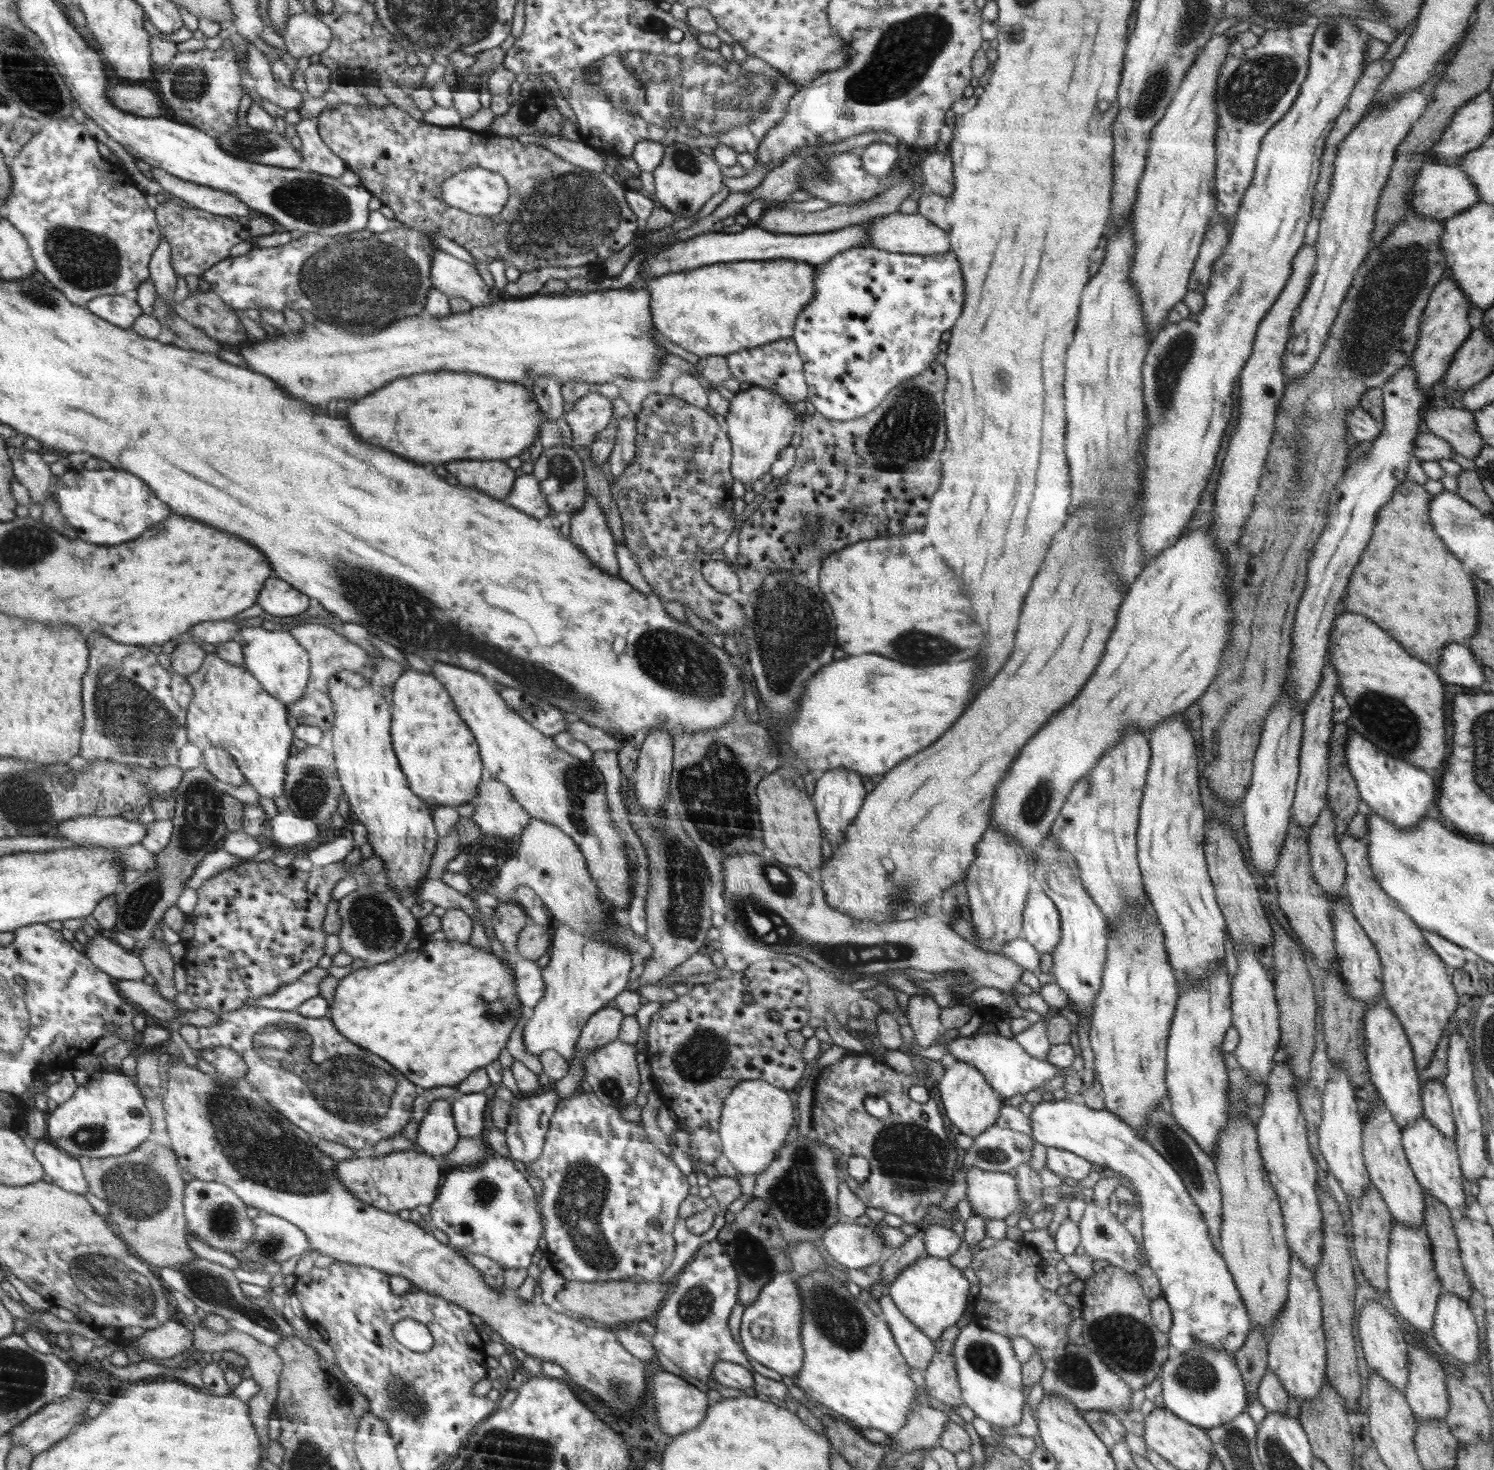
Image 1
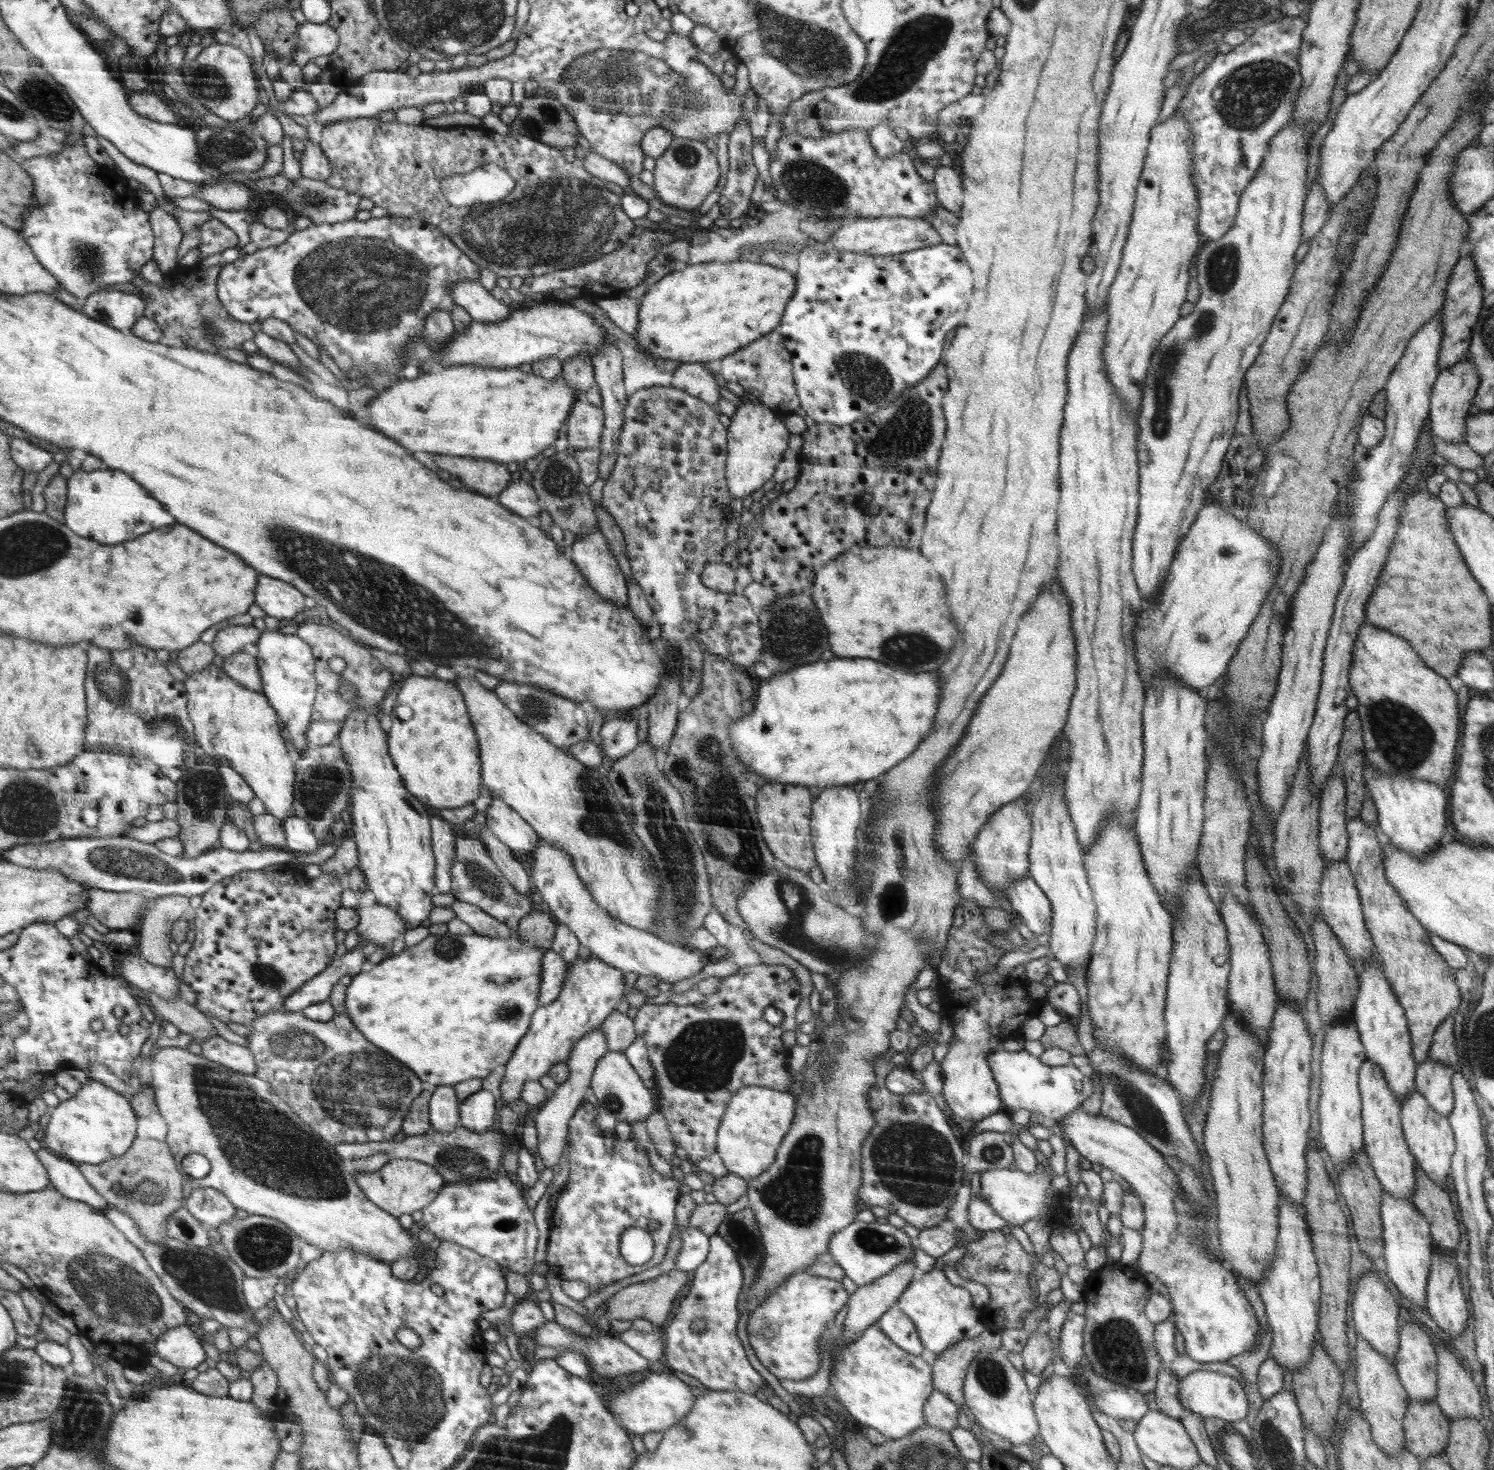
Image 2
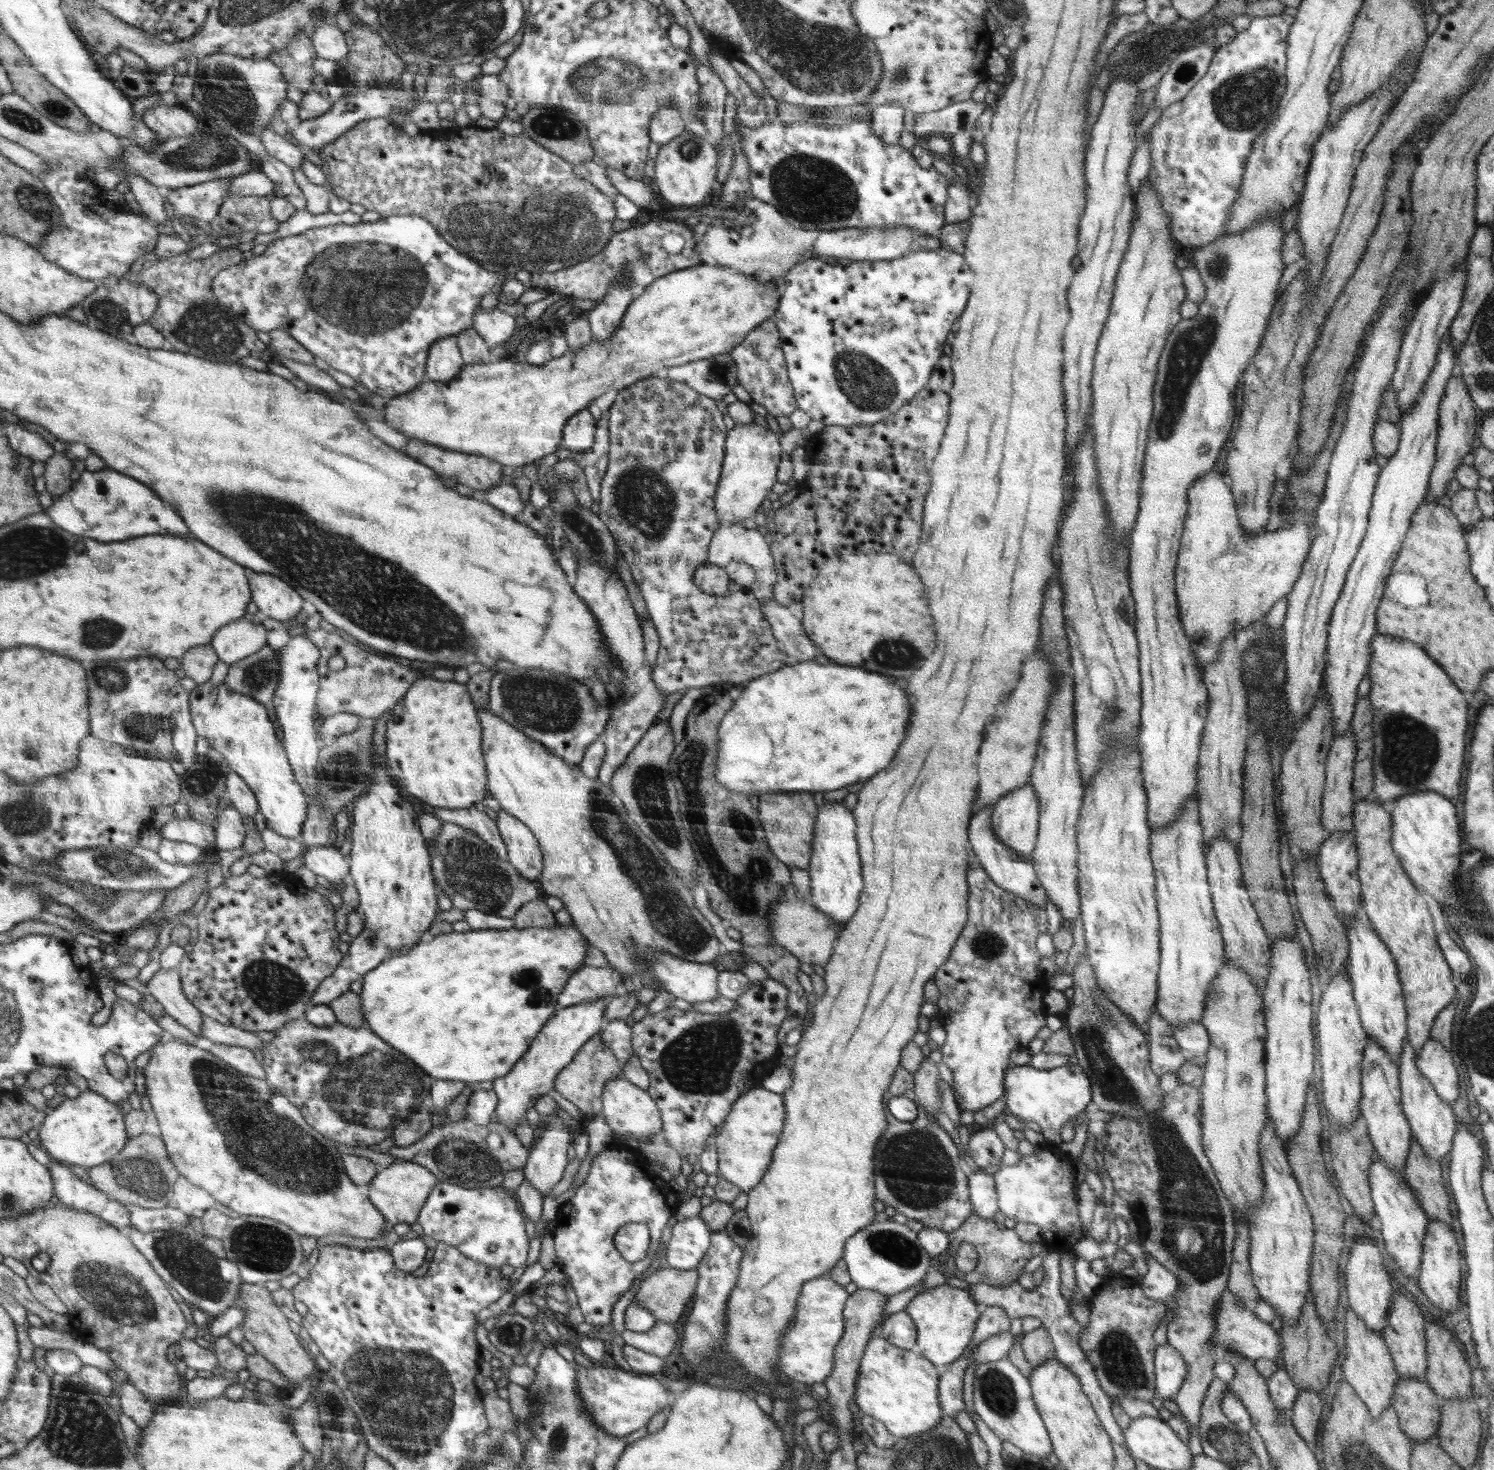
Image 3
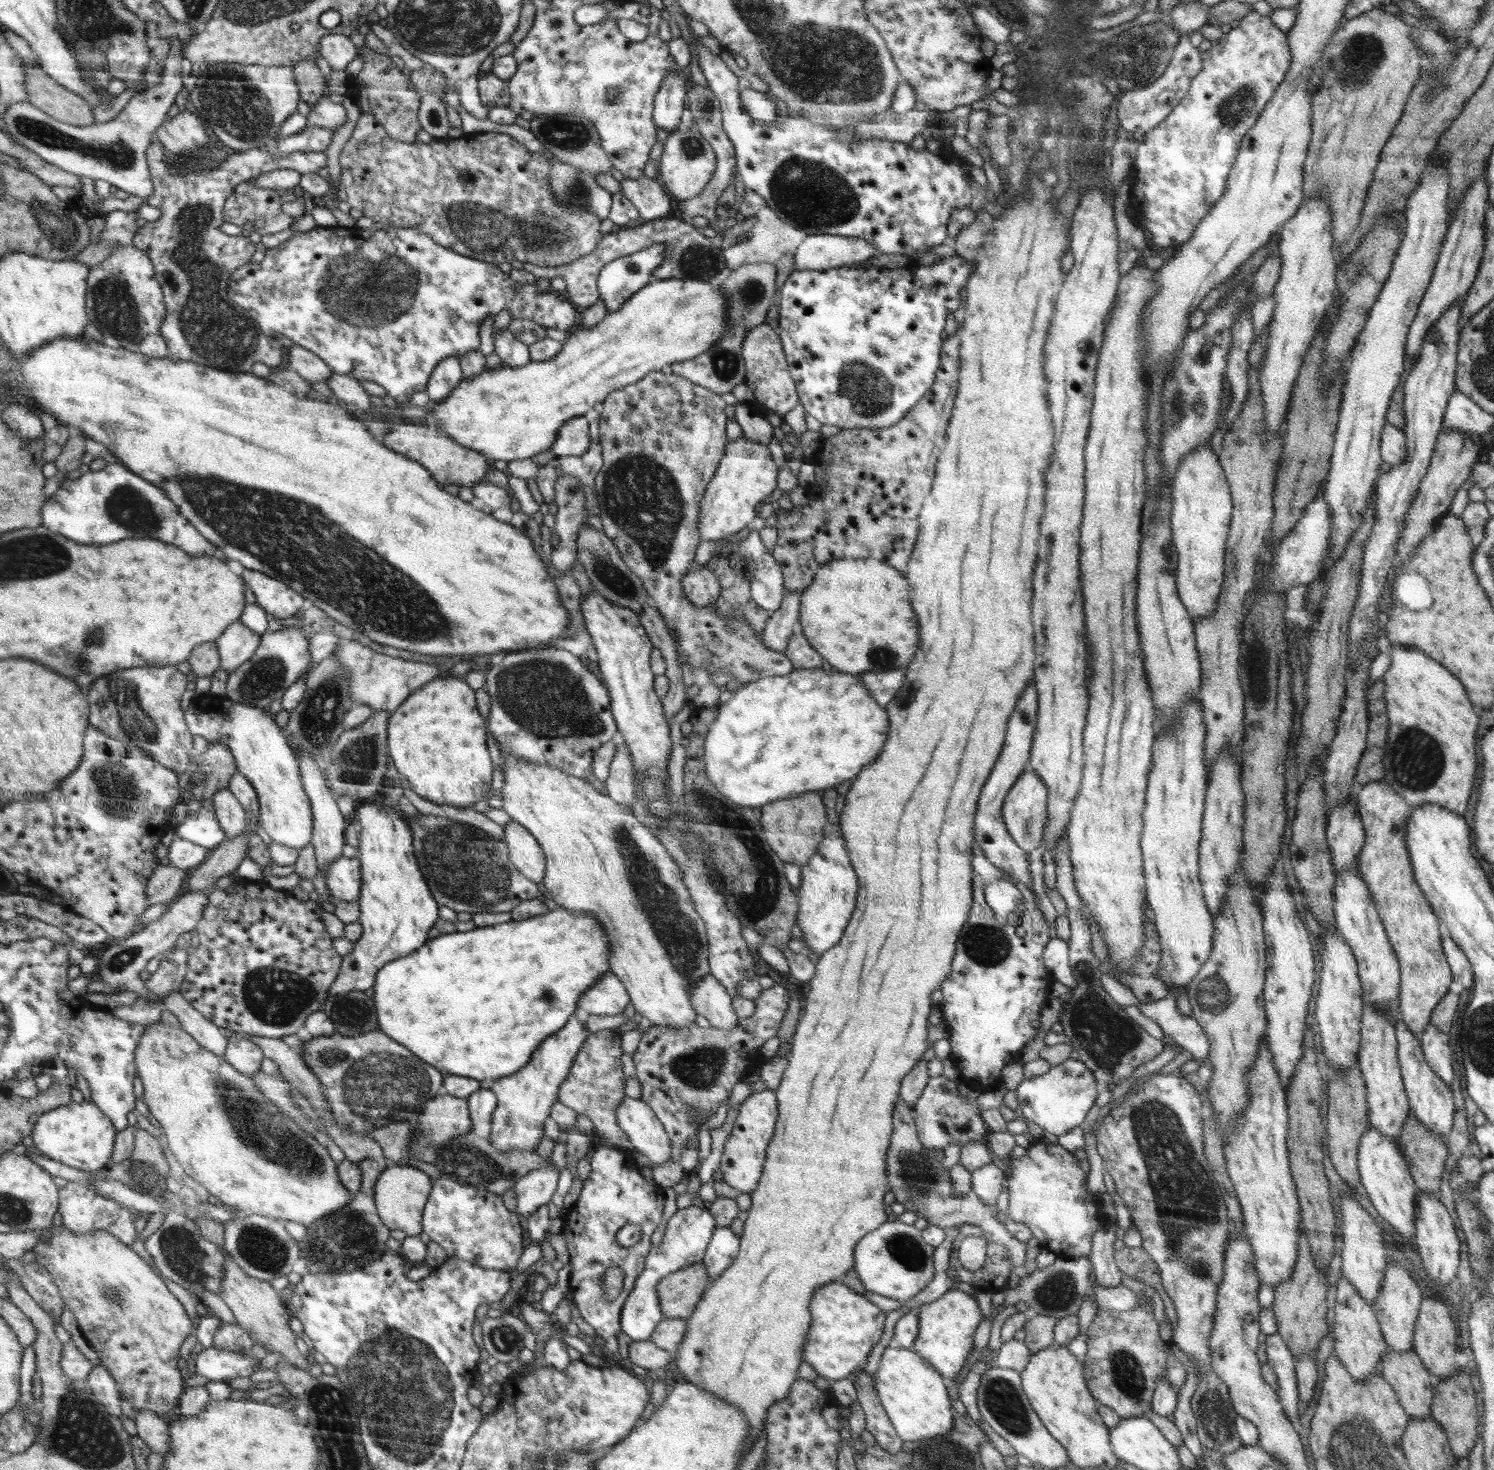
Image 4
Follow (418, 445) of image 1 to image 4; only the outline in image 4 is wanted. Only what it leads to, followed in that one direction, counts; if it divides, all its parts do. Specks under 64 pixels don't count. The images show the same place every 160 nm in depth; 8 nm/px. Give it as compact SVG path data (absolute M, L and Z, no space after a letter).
M695 278L653 279L625 301L618 311L606 314L596 326L570 332L554 358L530 361L519 367L500 365L495 369L485 368L479 375L463 378L444 400L433 404L429 415L422 421L434 424L460 445L483 452L490 459L506 462L530 459L550 450L559 437L558 428L567 420L582 416L587 409L603 403L612 391L637 383L643 376L660 371L666 364L702 355L723 337L725 327L728 327L727 300L720 287Z

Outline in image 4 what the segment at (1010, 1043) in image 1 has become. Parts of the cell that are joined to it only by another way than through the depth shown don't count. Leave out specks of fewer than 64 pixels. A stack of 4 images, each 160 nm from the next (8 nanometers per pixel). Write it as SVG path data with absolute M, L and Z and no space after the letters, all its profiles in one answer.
M1075 1056L1062 1064L1050 1067L1048 1072L1024 1079L1016 1088L1018 1110L1028 1121L1056 1136L1080 1128L1096 1100L1097 1080L1093 1072Z

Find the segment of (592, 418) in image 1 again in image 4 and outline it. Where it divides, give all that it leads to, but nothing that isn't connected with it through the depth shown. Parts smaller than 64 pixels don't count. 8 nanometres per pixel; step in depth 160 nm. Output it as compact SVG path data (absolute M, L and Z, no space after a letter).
M584 415L567 420L560 427L559 437L552 444L551 451L556 457L584 454L591 446L589 424Z

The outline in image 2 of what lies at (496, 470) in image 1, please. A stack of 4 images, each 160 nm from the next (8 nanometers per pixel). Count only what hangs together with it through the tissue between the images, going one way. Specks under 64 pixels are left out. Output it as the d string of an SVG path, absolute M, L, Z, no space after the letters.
M434 454L432 458L434 458L434 462L438 464L440 469L447 470L450 475L454 474L452 477L466 482L466 486L468 486L470 490L474 490L474 492L483 494L484 496L496 499L502 491L506 490L506 486L508 486L508 482L510 482L510 472L498 461L472 457L458 458L458 456L438 456L438 454Z

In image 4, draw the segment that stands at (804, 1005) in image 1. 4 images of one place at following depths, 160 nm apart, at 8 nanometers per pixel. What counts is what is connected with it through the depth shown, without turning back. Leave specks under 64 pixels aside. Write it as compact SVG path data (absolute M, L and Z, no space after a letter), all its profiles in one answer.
M778 983L772 988L762 989L754 1002L757 1005L756 1010L749 1017L741 1018L738 1028L734 1027L730 1032L721 1032L712 1025L703 1028L694 1024L686 1033L684 1029L651 1024L642 1033L638 1048L631 1056L635 1061L636 1077L641 1084L641 1099L651 1105L663 1128L670 1134L675 1155L682 1153L688 1141L698 1136L699 1128L695 1127L695 1121L691 1121L687 1113L689 1106L699 1106L704 1115L714 1115L722 1101L729 1098L735 1086L744 1079L746 1072L752 1072L757 1065L767 1066L769 1059L761 1052L764 1052L764 1044L768 1044L768 1040L776 1040L779 1035L779 1028L790 1008L790 991L785 985Z

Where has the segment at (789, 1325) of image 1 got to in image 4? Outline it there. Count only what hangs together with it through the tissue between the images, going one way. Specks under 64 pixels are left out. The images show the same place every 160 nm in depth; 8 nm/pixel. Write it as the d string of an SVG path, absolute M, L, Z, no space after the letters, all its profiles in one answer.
M843 1282L828 1283L816 1291L816 1328L812 1330L812 1344L808 1344L808 1352L803 1352L804 1362L808 1362L818 1376L832 1380L845 1379L853 1370L866 1364L872 1347L884 1332L884 1320L887 1312L858 1296L854 1290L846 1288Z

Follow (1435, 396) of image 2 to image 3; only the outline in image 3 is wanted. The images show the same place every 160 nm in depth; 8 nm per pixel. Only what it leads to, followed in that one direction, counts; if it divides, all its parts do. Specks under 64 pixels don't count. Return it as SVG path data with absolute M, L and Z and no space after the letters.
M1453 376L1447 382L1447 388L1441 396L1439 404L1437 459L1429 478L1429 487L1424 503L1445 502L1448 494L1448 480L1455 478L1456 469L1462 464L1462 459L1473 450L1472 443L1474 442L1478 421L1475 409L1472 408L1471 396L1468 394L1463 378Z

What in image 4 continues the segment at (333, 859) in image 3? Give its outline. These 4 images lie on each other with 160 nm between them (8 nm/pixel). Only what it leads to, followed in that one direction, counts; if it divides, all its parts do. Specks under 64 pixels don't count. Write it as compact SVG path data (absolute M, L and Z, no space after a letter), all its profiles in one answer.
M338 856L325 872L325 881L331 894L340 901L354 902L359 899L362 879L360 861L355 857Z

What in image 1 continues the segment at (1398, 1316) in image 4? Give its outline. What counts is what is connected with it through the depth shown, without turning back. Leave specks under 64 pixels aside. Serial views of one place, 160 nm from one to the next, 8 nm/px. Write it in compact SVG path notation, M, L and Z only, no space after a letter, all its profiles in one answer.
M1410 1344L1407 1353L1409 1381L1404 1395L1414 1418L1417 1422L1425 1422L1425 1420L1444 1422L1449 1409L1445 1383L1446 1370L1429 1355L1426 1347Z

